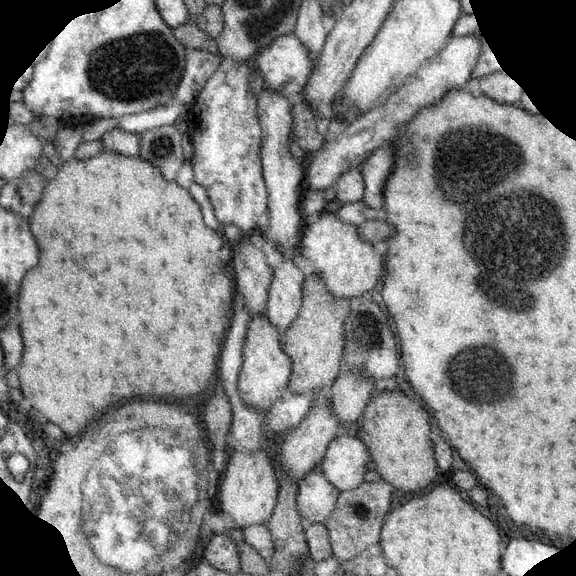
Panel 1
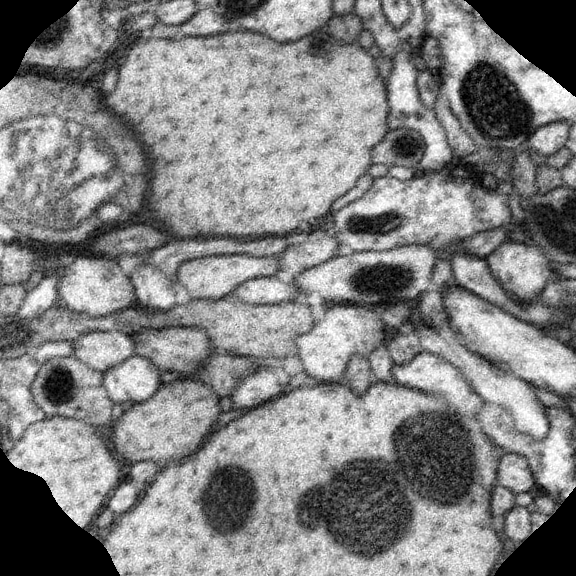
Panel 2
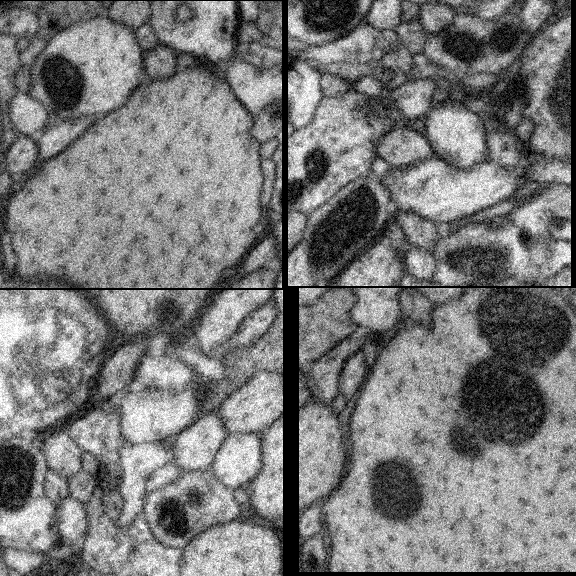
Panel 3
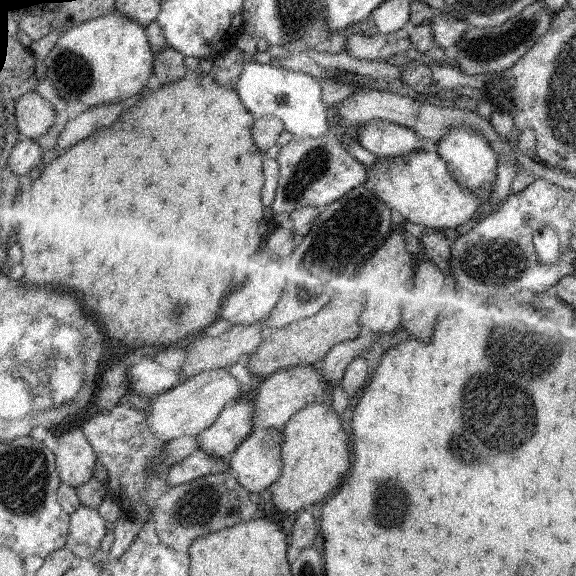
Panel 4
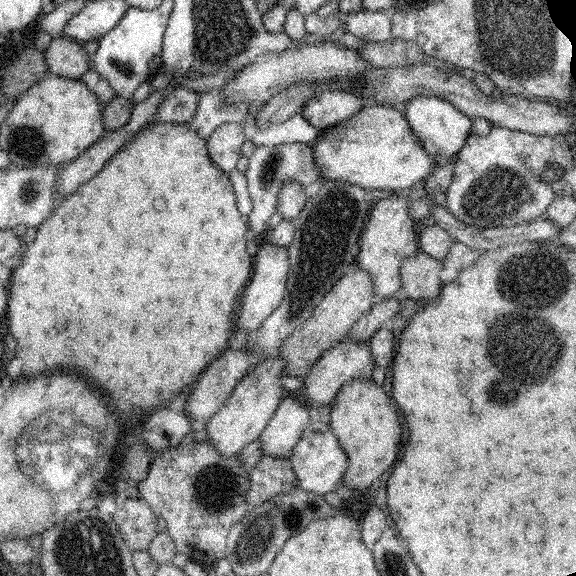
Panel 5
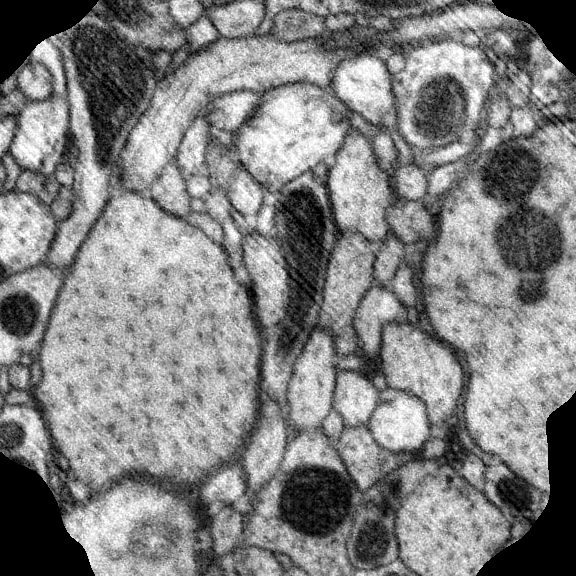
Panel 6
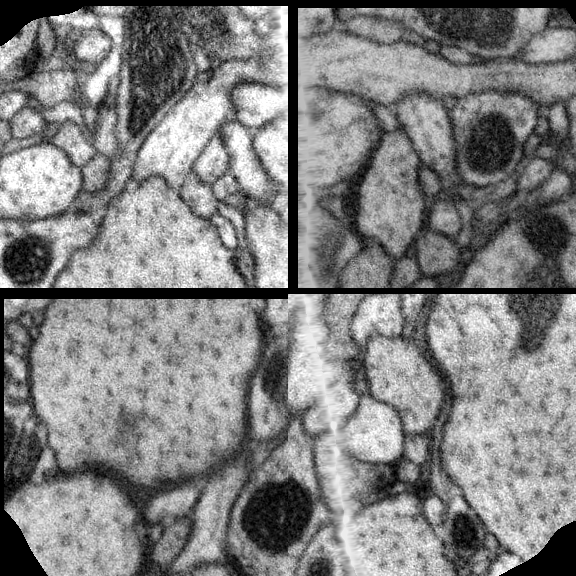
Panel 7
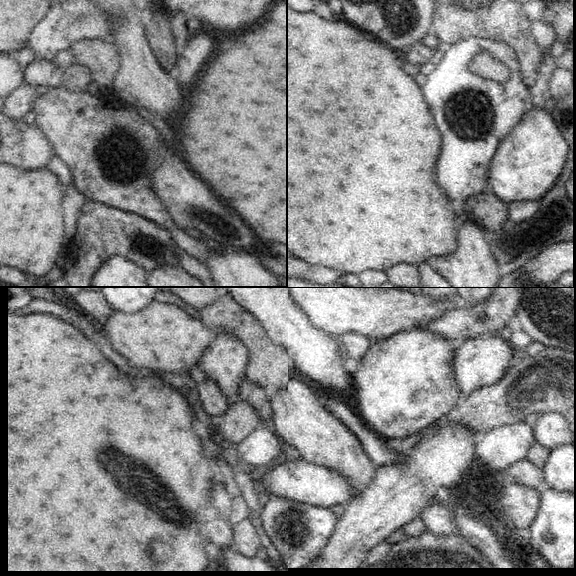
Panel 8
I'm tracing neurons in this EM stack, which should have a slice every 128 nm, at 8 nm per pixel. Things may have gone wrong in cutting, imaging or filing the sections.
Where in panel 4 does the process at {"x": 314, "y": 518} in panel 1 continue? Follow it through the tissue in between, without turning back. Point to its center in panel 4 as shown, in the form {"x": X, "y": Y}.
{"x": 235, "y": 426}

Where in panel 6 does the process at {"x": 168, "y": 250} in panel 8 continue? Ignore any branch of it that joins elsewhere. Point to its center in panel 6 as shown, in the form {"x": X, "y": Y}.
{"x": 369, "y": 464}

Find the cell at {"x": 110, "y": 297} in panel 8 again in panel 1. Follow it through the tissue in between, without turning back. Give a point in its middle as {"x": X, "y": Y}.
{"x": 344, "y": 464}

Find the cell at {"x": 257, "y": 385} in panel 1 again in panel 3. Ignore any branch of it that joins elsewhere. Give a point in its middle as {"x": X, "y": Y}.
{"x": 228, "y": 310}

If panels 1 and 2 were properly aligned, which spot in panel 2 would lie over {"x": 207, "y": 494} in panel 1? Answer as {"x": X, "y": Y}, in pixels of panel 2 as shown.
{"x": 72, "y": 239}

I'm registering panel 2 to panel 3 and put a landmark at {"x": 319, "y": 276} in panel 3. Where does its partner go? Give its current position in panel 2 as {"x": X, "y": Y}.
{"x": 322, "y": 305}

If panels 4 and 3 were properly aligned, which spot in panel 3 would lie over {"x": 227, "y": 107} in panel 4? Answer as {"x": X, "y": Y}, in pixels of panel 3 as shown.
{"x": 225, "y": 109}

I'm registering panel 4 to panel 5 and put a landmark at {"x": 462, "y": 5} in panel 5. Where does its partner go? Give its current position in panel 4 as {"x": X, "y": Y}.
{"x": 536, "y": 71}

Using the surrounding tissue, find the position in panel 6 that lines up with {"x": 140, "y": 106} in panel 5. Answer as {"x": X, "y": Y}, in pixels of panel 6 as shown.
{"x": 75, "y": 190}

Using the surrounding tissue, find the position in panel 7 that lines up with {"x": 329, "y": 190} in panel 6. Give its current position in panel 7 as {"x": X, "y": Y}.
{"x": 358, "y": 203}

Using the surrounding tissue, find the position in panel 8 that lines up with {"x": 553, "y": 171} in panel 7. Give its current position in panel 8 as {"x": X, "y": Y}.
{"x": 242, "y": 561}

